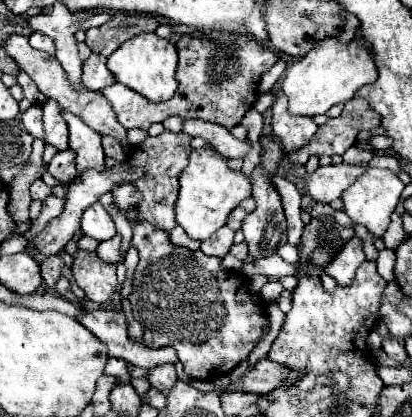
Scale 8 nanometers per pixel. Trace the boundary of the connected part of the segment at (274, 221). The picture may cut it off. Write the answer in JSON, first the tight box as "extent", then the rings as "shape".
{"extent":[243,134,287,258],"shape":[[[263,134],[261,136],[261,164],[255,166],[253,174],[251,174],[251,184],[253,184],[253,198],[255,198],[255,210],[243,220],[243,234],[245,234],[245,242],[249,244],[249,254],[253,258],[263,258],[263,256],[271,256],[277,252],[277,248],[281,248],[287,242],[287,220],[283,214],[283,206],[281,206],[281,196],[277,194],[271,178],[273,174],[277,174],[279,162],[283,160],[283,150],[281,150],[281,142],[277,142],[277,138],[273,138],[273,134]]]}

